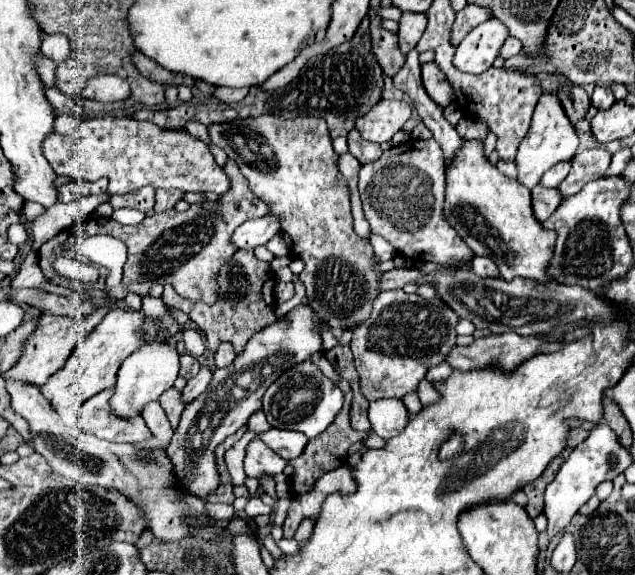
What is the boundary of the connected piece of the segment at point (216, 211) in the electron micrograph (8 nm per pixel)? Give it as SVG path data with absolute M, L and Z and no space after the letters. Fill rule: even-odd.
M226 162L226 174L230 178L230 190L216 202L206 204L192 204L186 212L166 210L160 214L154 214L152 218L146 216L140 224L134 226L122 226L110 218L90 218L82 224L80 230L74 230L72 236L92 236L92 234L110 234L120 238L128 246L128 260L124 264L124 276L120 286L110 288L112 298L124 298L128 292L146 294L148 288L154 282L160 284L172 284L174 290L188 300L200 300L206 304L216 302L218 298L218 286L216 286L216 274L218 268L236 252L236 246L232 244L234 230L250 220L258 218L270 212L270 204L256 198L252 194L248 180L244 174L240 174L240 168L236 162Z

